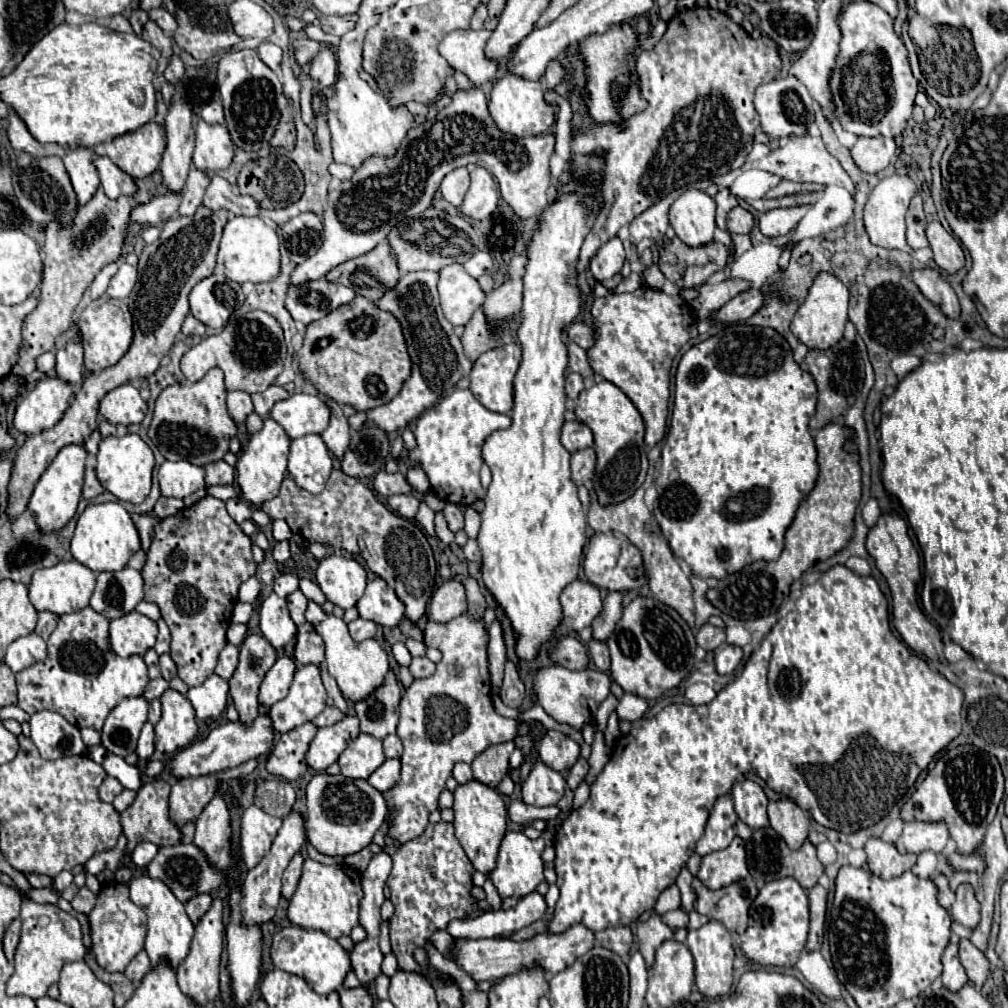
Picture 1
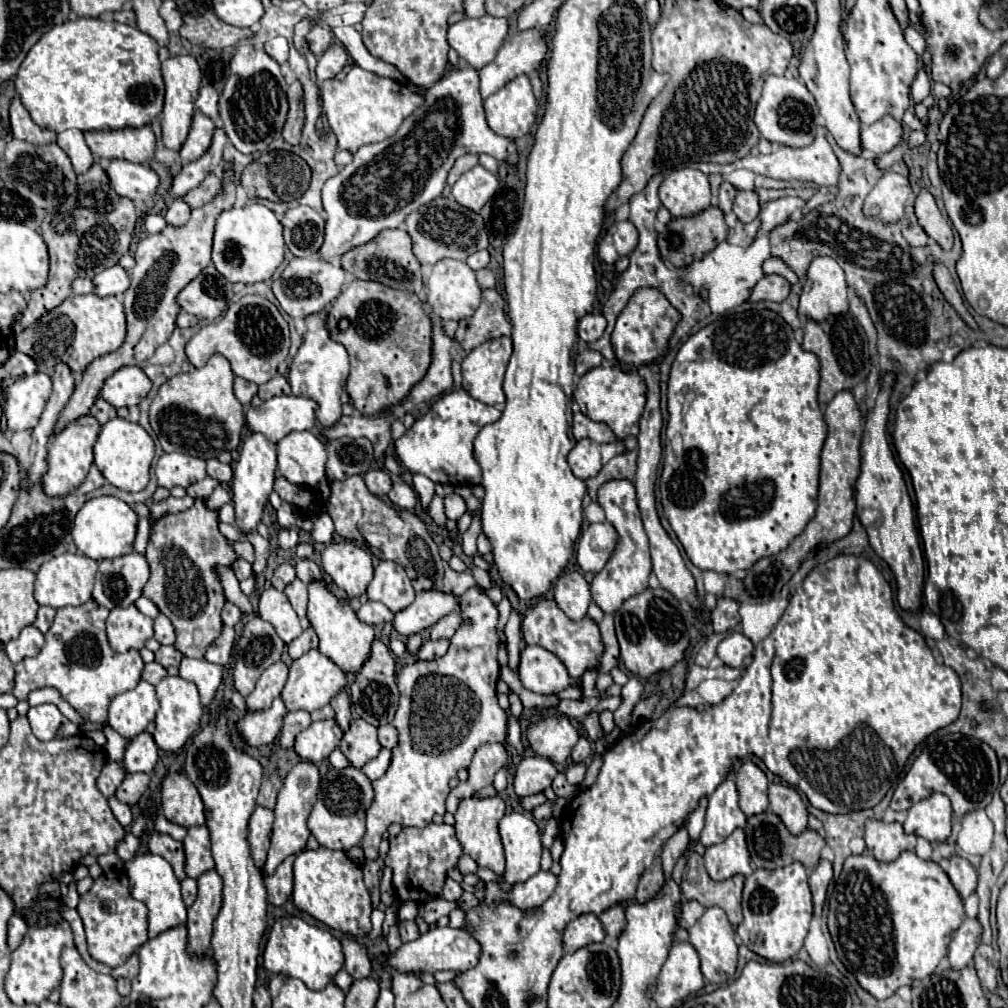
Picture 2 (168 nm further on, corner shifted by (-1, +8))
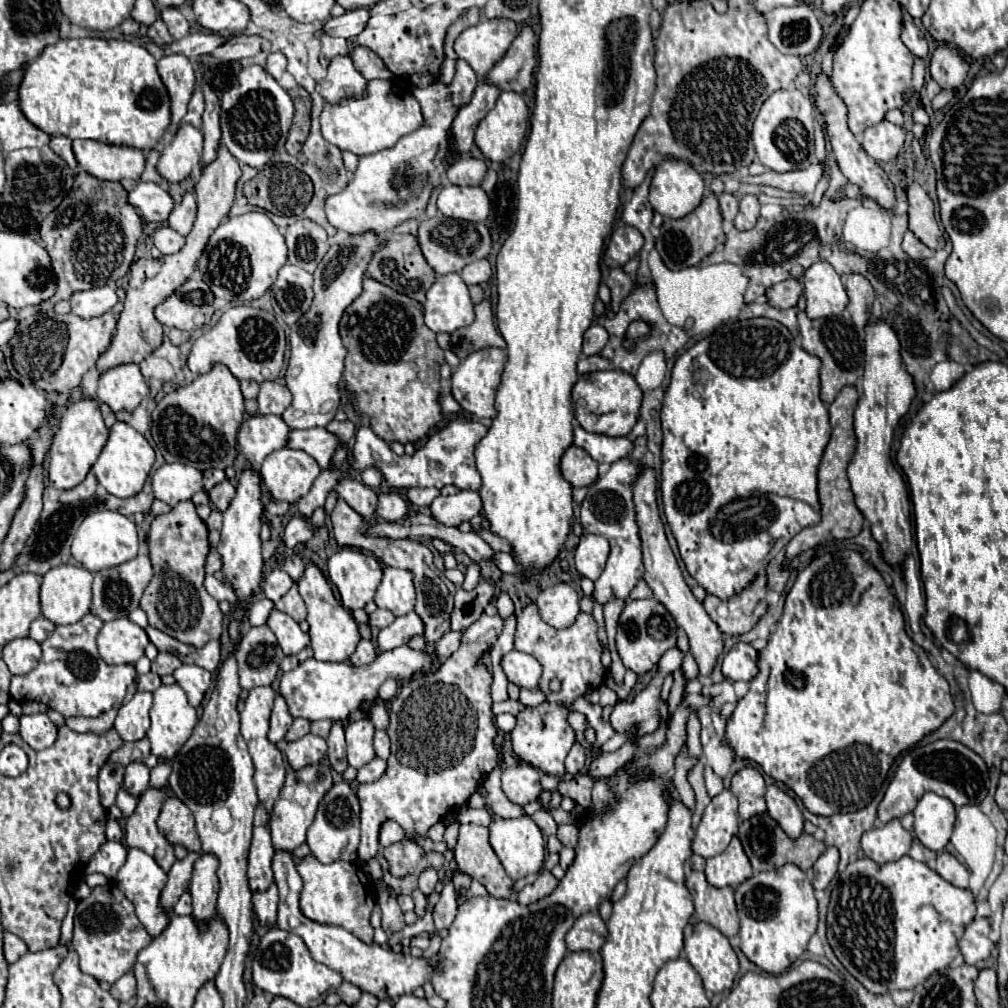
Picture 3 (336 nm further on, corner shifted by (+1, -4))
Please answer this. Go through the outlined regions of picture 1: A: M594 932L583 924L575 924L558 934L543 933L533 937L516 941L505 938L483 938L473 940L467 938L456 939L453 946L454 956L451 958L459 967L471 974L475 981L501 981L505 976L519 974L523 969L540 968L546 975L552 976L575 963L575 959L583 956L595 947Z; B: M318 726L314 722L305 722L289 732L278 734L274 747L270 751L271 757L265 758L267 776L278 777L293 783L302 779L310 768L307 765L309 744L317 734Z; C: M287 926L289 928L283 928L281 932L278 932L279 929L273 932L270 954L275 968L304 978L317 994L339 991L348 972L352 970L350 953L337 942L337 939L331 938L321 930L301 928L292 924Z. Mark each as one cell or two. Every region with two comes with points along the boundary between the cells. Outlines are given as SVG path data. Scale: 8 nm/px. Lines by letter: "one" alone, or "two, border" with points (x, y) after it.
A: one
B: one
C: one

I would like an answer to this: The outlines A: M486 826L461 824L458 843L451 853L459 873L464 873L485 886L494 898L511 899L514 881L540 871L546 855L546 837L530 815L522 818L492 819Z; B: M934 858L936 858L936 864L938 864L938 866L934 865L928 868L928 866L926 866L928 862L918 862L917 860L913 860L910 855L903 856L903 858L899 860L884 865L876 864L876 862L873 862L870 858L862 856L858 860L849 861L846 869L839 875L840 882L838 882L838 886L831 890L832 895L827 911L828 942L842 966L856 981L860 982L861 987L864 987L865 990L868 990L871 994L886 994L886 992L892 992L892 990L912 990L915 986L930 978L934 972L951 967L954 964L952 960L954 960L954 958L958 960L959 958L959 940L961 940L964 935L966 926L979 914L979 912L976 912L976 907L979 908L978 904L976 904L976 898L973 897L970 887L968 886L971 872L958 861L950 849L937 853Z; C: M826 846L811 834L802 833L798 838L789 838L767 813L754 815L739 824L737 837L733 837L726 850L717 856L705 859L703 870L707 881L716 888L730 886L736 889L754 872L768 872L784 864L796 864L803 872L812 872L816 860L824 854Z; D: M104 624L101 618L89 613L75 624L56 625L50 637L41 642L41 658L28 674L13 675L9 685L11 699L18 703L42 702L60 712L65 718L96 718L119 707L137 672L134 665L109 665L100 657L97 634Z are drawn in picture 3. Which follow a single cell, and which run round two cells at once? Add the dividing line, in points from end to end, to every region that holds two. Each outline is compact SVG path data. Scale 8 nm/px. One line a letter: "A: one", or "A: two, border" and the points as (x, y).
A: two, border (489, 828), (488, 840), (491, 848), (499, 859), (503, 870), (513, 881)
B: two, border (933, 867), (939, 875), (952, 884), (958, 887), (969, 888)
C: two, border (738, 837), (745, 854), (754, 871)
D: one

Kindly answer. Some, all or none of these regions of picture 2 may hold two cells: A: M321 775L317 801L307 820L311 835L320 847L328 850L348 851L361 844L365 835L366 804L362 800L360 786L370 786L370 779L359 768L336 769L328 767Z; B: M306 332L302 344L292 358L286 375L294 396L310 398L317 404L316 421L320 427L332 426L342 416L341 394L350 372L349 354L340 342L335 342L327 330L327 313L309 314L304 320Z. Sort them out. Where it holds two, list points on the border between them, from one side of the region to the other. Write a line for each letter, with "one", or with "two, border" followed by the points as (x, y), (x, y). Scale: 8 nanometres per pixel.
A: one
B: one

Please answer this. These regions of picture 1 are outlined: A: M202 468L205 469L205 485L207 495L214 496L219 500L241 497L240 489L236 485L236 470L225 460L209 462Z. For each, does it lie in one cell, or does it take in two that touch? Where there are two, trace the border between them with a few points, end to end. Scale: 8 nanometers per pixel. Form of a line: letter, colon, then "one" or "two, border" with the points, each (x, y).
A: two, border (234, 484), (216, 484), (206, 487)

